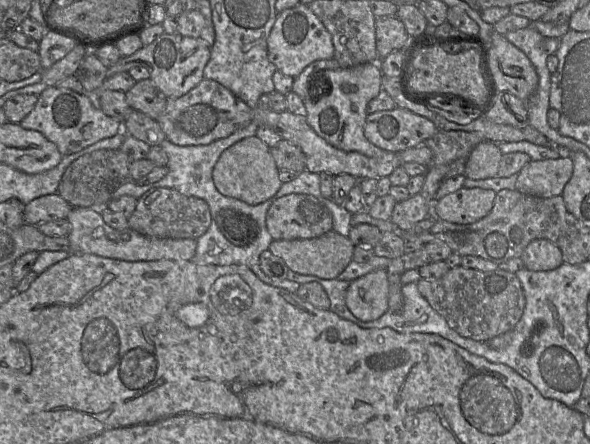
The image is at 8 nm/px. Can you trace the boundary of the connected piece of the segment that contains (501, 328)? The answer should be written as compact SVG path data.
M456 266L439 279L419 279L417 288L450 328L462 337L475 341L487 342L495 336L513 330L526 305L525 294L518 277L515 273L498 267L492 271L480 271Z

